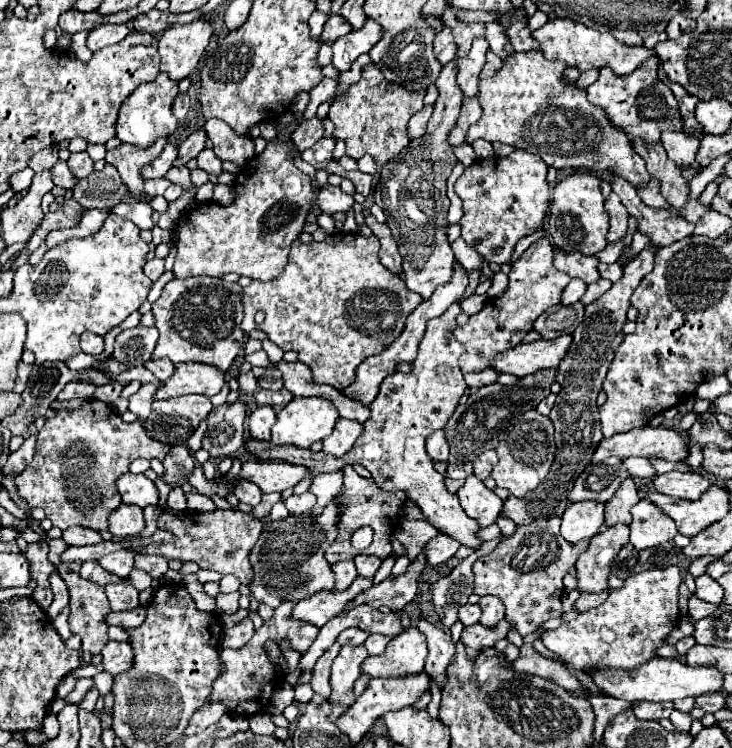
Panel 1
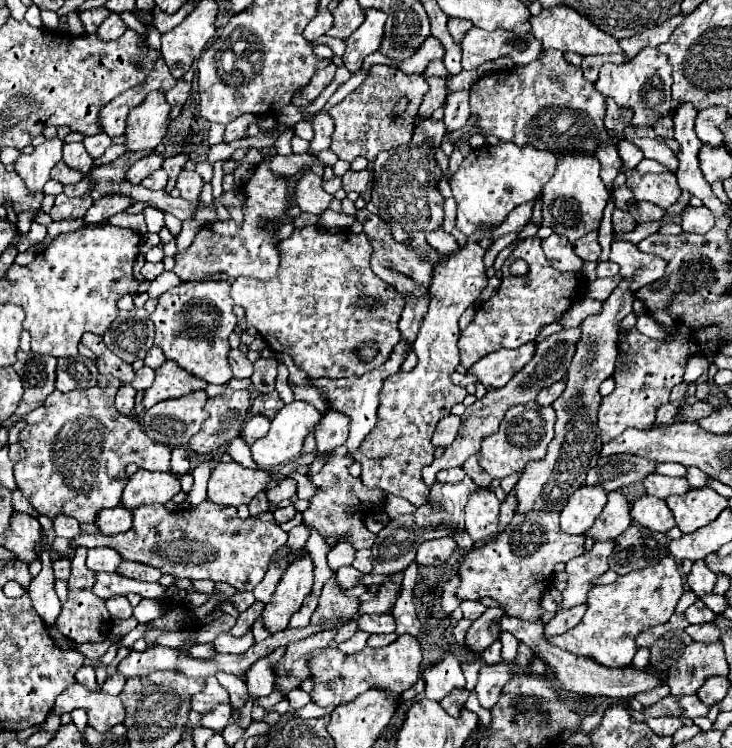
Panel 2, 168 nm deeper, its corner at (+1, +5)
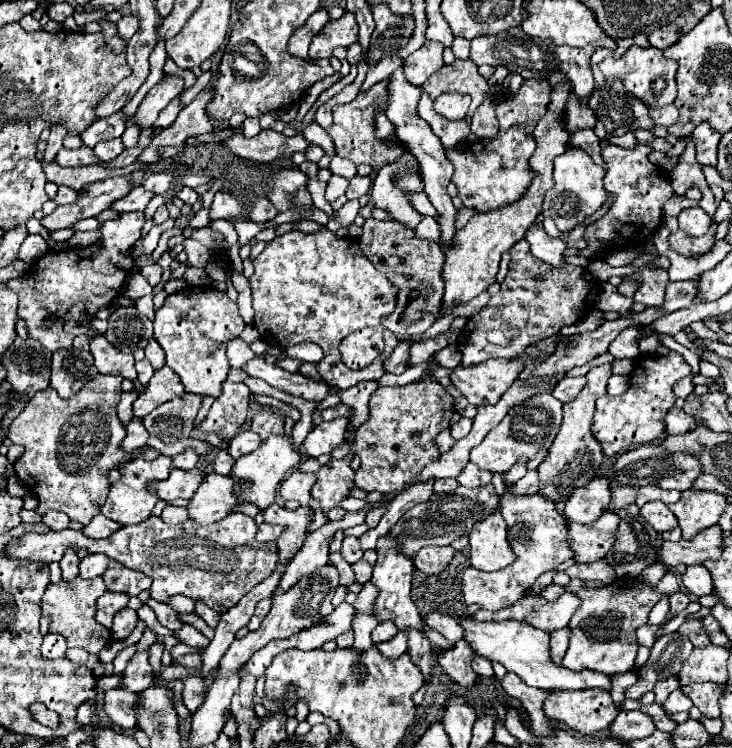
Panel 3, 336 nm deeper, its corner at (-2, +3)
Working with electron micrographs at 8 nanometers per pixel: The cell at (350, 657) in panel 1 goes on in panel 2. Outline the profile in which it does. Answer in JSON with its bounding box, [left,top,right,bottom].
[337,630,369,654]

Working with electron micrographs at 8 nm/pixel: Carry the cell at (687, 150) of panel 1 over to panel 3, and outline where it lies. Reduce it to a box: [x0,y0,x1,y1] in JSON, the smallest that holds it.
[650,104,678,126]

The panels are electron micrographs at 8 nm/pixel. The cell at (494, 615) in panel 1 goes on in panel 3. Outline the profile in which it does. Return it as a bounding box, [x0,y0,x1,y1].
[438,640,476,688]

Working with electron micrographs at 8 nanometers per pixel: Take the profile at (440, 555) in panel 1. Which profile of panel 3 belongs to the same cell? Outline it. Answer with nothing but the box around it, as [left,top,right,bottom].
[414,546,454,574]

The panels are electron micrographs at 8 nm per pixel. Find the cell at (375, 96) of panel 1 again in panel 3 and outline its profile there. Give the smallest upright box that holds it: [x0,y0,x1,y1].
[328,80,404,168]

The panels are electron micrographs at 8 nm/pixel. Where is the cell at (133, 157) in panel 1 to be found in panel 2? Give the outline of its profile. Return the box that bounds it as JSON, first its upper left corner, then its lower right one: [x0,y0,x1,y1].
[125,92,171,150]

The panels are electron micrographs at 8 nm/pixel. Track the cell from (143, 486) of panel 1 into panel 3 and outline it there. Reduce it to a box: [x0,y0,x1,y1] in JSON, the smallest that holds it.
[152,468,204,500]

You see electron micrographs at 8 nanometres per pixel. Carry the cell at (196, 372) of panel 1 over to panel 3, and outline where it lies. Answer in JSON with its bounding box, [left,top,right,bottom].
[132,366,186,418]

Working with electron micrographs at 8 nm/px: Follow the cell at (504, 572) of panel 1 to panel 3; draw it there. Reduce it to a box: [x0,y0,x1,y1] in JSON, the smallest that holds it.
[464,486,572,612]

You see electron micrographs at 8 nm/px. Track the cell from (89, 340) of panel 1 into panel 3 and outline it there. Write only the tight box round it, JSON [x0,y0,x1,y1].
[90,336,136,380]

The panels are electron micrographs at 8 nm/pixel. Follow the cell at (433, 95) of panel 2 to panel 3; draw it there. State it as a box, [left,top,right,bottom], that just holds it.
[424,60,490,120]

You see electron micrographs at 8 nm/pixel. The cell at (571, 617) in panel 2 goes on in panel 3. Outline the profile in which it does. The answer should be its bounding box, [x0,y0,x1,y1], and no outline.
[550,628,570,664]

